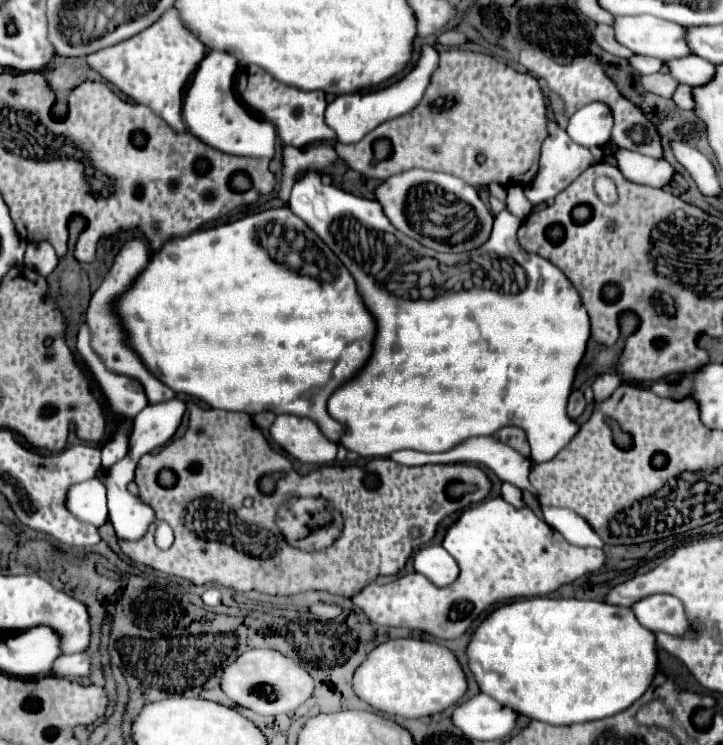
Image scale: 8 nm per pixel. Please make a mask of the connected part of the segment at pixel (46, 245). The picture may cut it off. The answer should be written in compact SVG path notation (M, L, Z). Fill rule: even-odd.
M50 242L28 244L24 260L26 260L26 266L38 270L38 274L50 274L58 264L58 256Z

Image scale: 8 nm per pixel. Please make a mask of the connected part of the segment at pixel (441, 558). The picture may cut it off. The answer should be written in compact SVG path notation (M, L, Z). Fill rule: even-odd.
M424 546L414 554L414 570L428 576L436 586L452 584L460 570L456 560L442 546Z

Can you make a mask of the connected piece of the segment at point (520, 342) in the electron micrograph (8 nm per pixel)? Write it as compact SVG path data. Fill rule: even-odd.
M308 170L302 178L296 180L288 206L330 246L332 252L336 252L336 256L344 262L344 266L350 268L368 308L372 310L372 314L378 322L378 336L374 340L372 358L368 360L368 364L360 370L360 374L352 382L348 382L346 386L336 390L332 394L332 398L328 400L328 414L334 420L342 422L348 432L348 434L342 434L342 440L340 440L342 446L346 446L352 452L358 452L360 456L384 456L384 458L390 456L392 452L404 450L404 448L420 450L420 452L446 452L446 450L454 448L456 444L462 444L466 438L490 436L504 426L518 426L528 436L528 442L532 448L530 460L534 464L540 464L540 462L552 460L578 434L580 426L572 418L568 418L566 402L572 392L578 364L586 352L586 342L590 338L590 318L588 318L588 312L586 312L582 298L580 298L578 290L574 288L574 284L546 258L542 258L538 254L532 256L518 244L516 230L520 228L520 220L516 216L512 216L508 210L502 210L494 220L490 238L482 246L478 246L476 250L470 250L470 252L446 254L446 252L436 252L432 248L426 248L426 246L418 244L416 240L412 240L410 236L404 236L400 230L396 230L388 222L388 218L384 216L384 212L376 200L358 198L358 196L348 194L336 186L324 186L320 182L318 170Z

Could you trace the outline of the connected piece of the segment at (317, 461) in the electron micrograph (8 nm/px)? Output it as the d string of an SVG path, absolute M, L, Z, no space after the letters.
M278 414L270 426L272 440L300 462L324 466L336 460L338 444L330 442L310 418Z

